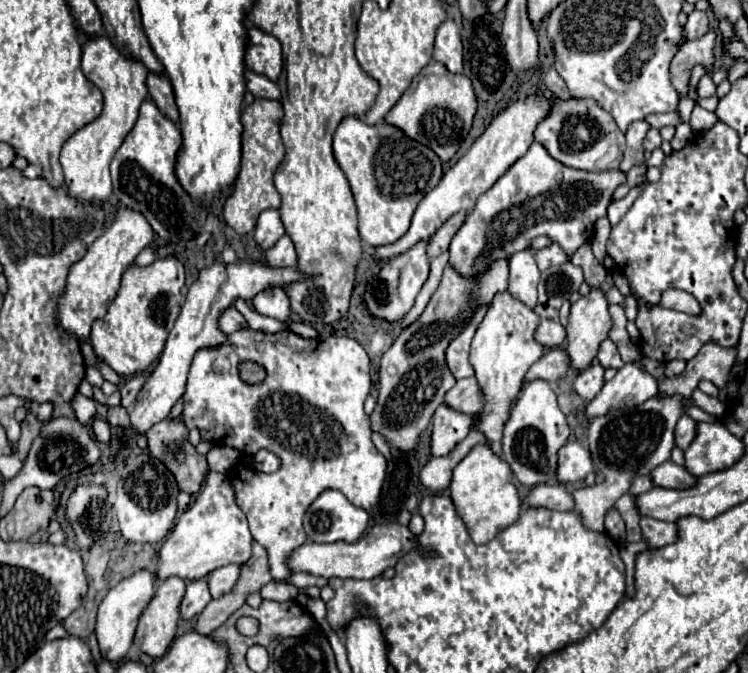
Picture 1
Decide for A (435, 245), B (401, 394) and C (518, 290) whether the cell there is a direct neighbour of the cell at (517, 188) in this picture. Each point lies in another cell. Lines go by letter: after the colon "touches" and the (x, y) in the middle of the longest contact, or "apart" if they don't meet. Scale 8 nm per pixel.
A: touches (457, 231)
B: touches (476, 275)
C: touches (517, 251)

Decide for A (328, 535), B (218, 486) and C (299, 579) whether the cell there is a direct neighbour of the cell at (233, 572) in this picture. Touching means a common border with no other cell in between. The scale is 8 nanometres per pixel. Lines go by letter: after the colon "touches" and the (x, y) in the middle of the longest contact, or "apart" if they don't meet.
A: apart
B: touches (223, 565)
C: apart

